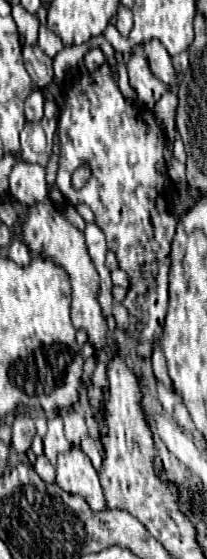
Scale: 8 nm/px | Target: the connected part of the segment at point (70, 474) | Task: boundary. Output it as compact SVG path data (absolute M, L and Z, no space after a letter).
M71 448L71 452L61 454L55 464L57 478L55 482L69 494L83 496L93 510L105 508L103 490L99 484L99 476L89 460L89 456L81 448Z

